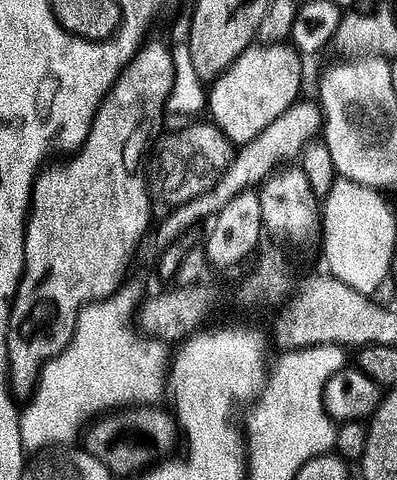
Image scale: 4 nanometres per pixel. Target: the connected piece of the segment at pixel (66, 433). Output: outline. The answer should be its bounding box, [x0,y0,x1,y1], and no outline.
[21,283,170,454]

